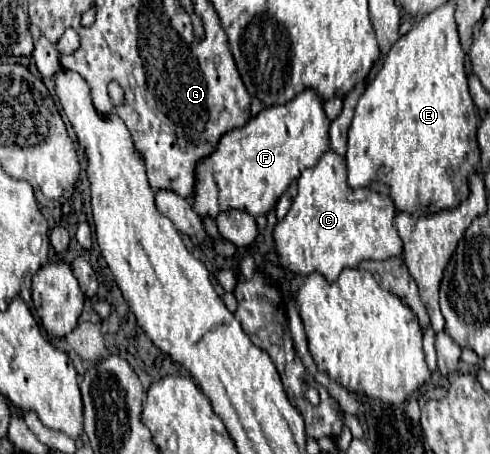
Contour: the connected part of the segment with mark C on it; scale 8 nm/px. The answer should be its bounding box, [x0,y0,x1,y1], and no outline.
[273,151,401,283]

